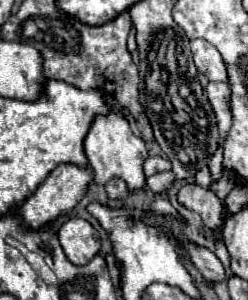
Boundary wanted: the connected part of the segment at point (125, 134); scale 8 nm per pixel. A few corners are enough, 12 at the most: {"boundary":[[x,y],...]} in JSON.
{"boundary":[[111,108],[85,136],[97,184],[145,186],[147,146]]}

